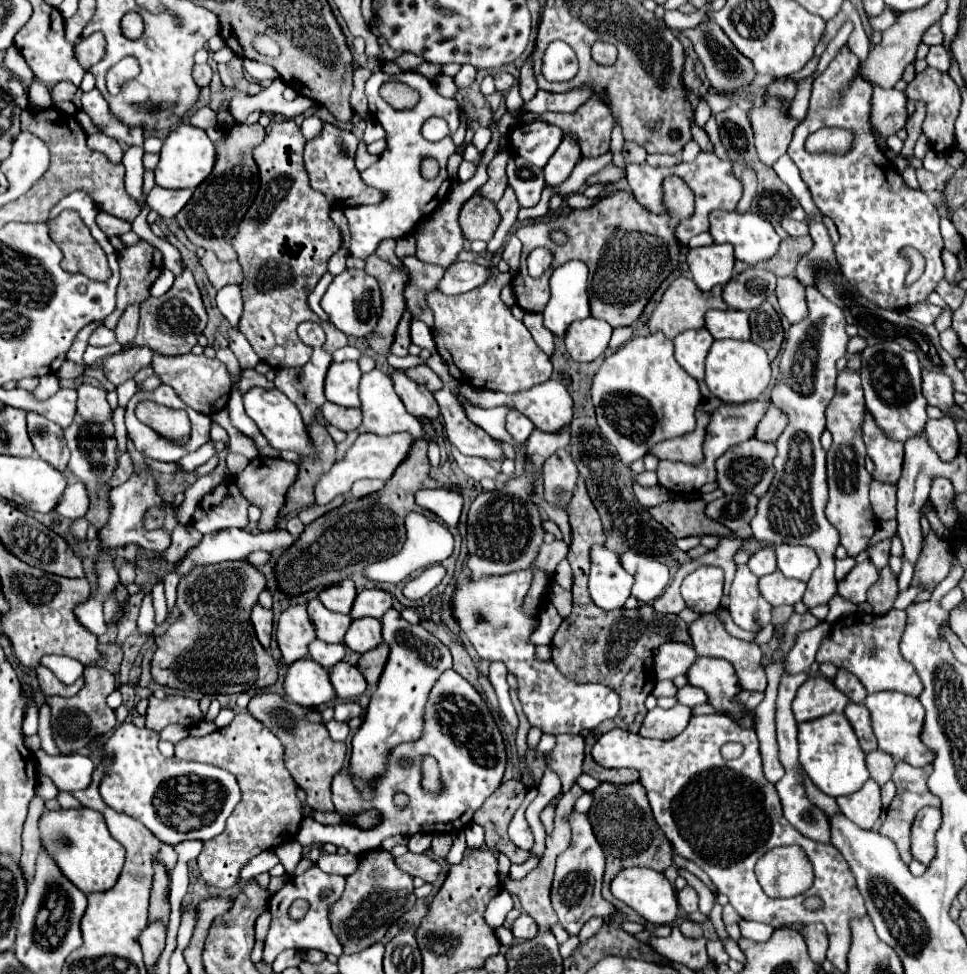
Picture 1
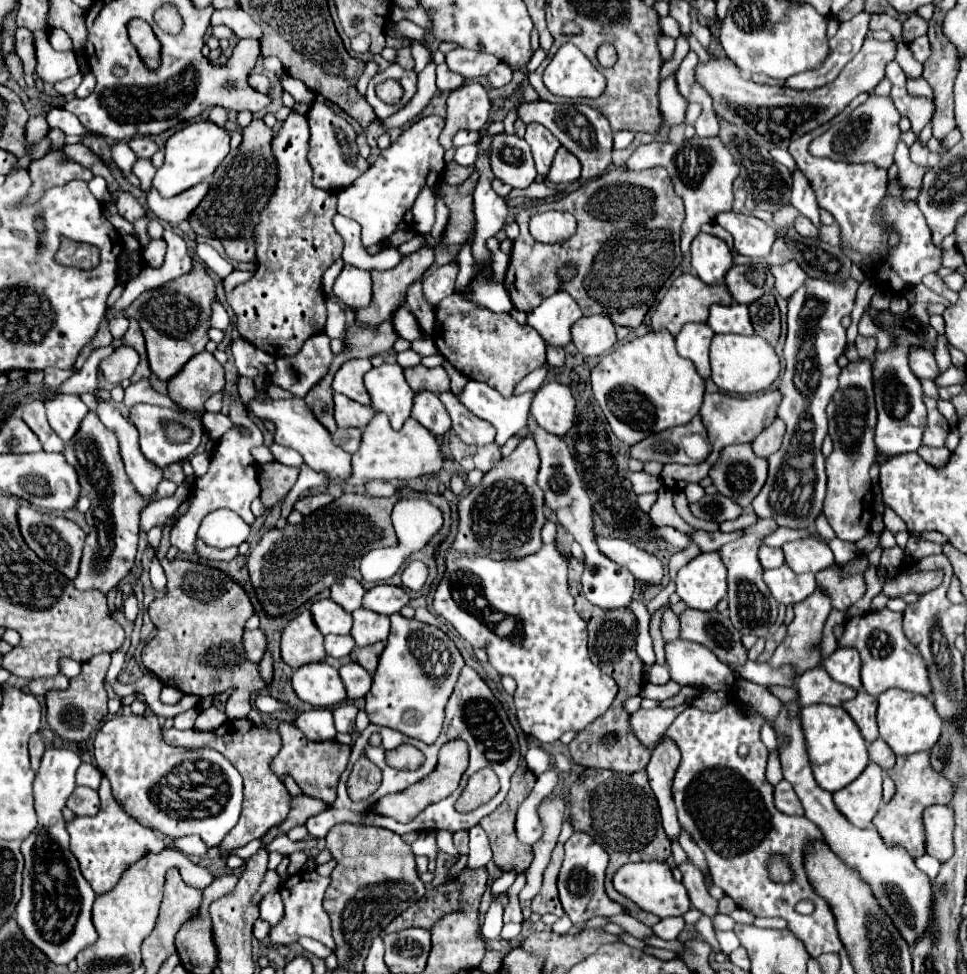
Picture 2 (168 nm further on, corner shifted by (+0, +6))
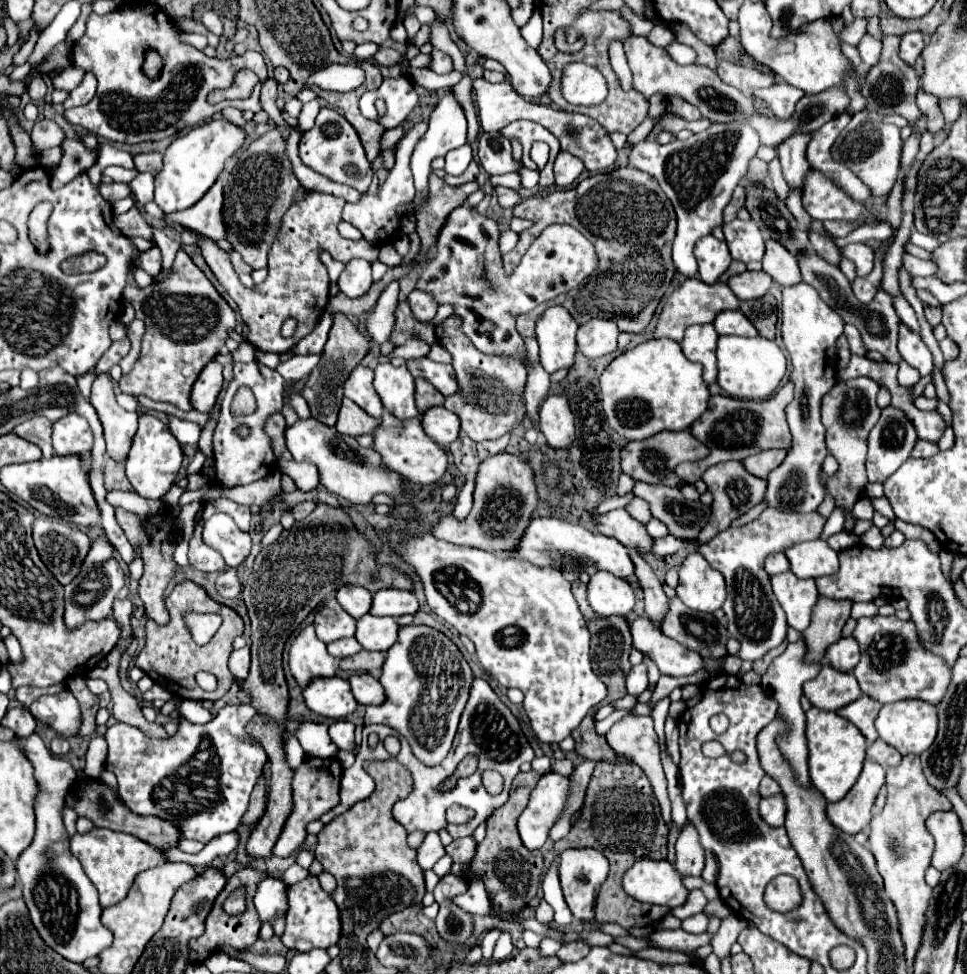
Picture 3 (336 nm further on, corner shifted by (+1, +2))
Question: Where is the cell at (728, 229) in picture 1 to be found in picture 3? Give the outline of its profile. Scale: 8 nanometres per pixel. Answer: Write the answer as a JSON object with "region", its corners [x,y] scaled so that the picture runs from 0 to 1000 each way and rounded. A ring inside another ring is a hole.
{"region":[[[757,226],[755,230],[749,230],[749,242],[751,242],[751,251],[759,267],[769,269],[769,271],[778,267],[788,267],[790,244],[784,232],[780,232],[780,228]]]}

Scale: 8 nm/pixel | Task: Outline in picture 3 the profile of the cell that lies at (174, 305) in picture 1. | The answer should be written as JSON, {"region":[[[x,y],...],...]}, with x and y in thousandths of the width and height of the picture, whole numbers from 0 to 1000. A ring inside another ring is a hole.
{"region":[[[184,257],[172,287],[143,298],[134,285],[128,308],[134,308],[141,316],[141,326],[151,331],[151,343],[141,376],[132,384],[126,384],[122,392],[124,400],[139,407],[149,405],[161,413],[176,413],[186,421],[199,421],[196,400],[205,384],[228,363],[228,357],[238,347],[236,339],[244,339],[242,318],[190,257]]]}

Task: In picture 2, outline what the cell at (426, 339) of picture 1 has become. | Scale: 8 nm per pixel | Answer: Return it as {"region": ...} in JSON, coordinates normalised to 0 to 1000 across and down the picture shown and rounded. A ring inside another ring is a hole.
{"region":[[[415,314],[411,320],[408,320],[408,326],[404,326],[411,343],[423,351],[427,349],[433,349],[433,347],[444,347],[435,337],[433,337],[433,331],[431,326],[421,318],[421,314]]]}

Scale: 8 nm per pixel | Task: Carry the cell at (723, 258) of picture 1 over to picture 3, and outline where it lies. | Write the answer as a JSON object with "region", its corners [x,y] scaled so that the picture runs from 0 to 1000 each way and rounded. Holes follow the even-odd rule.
{"region":[[[730,242],[722,248],[722,253],[718,255],[720,267],[722,267],[722,281],[724,287],[730,292],[738,292],[755,273],[757,265],[753,259],[751,248],[738,244],[738,242]]]}

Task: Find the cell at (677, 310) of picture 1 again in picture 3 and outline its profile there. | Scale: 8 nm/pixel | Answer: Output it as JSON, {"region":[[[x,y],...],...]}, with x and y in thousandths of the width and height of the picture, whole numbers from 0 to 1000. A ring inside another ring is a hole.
{"region":[[[711,285],[701,298],[695,300],[695,304],[689,308],[687,318],[680,326],[680,335],[676,339],[678,347],[693,347],[697,351],[705,351],[707,347],[707,339],[716,333],[732,333],[738,331],[740,322],[749,320],[749,318],[763,318],[765,308],[761,306],[761,302],[753,296],[753,292],[740,290],[740,292],[728,292],[722,285]]]}

